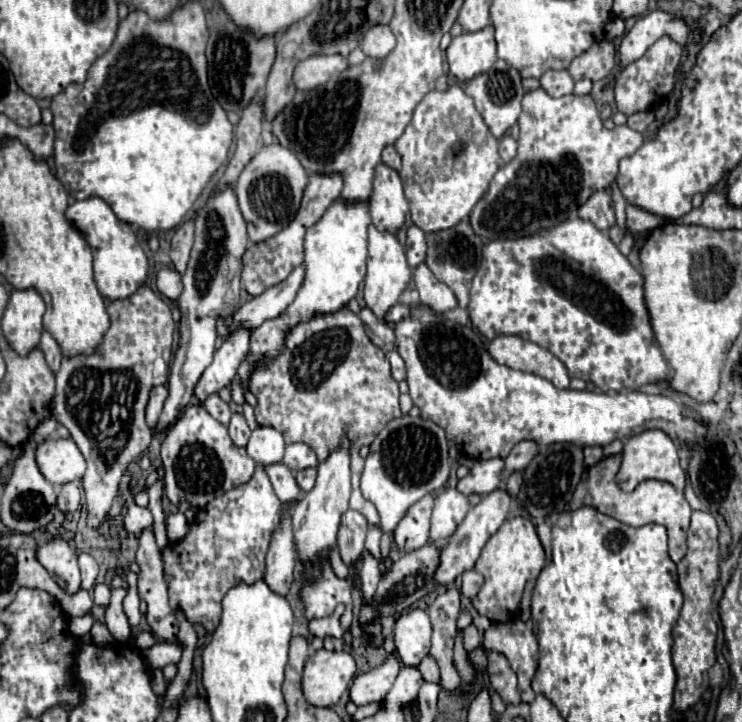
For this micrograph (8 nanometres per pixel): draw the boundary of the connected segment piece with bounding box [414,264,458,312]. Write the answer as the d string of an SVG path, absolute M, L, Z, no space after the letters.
M420 264L414 270L414 282L420 292L420 300L436 312L450 312L458 306L454 292L444 282L436 280L436 276L428 270L426 264Z

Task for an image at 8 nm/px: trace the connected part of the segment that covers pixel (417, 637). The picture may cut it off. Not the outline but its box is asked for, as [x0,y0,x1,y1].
[394,608,432,666]

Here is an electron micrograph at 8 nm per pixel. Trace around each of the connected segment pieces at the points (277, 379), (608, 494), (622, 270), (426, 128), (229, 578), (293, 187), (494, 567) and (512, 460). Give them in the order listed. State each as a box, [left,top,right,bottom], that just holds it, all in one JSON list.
[[252,308,400,524],[570,454,690,562],[468,218,668,392],[396,84,502,234],[162,466,282,632],[234,144,308,242],[472,516,546,622],[502,440,538,482]]

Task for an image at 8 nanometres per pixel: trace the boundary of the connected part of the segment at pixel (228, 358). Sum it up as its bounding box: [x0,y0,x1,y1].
[194,328,250,404]

